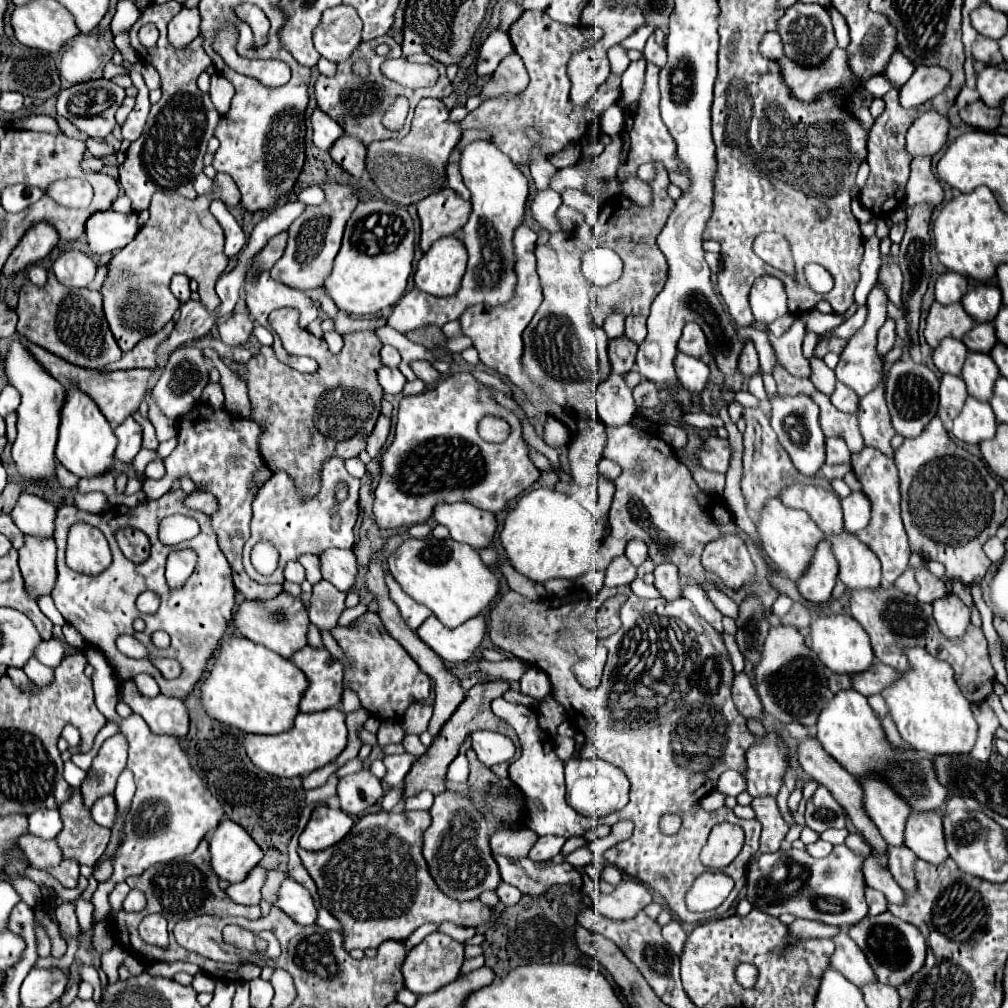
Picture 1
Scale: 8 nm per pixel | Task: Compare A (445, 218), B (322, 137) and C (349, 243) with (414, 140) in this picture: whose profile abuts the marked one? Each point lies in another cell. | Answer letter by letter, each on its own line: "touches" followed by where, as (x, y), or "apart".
A: touches (430, 193)
B: apart
C: touches (393, 202)

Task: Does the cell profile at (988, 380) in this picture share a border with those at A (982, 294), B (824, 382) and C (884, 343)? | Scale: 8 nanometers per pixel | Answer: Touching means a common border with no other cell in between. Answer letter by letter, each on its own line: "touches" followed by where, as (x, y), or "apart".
A: apart
B: apart
C: apart

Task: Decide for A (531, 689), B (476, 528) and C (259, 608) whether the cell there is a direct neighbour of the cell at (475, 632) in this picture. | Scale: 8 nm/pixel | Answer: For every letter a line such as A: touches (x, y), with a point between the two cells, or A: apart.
A: apart
B: apart
C: apart

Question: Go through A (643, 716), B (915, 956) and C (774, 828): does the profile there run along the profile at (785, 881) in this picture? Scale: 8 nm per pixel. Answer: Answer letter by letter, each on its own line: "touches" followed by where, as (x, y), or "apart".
A: touches (746, 877)
B: touches (858, 921)
C: touches (770, 852)

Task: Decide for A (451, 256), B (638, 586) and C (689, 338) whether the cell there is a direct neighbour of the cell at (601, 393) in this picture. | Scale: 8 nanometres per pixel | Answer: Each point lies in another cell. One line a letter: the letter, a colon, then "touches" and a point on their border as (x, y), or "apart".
A: apart
B: apart
C: apart

